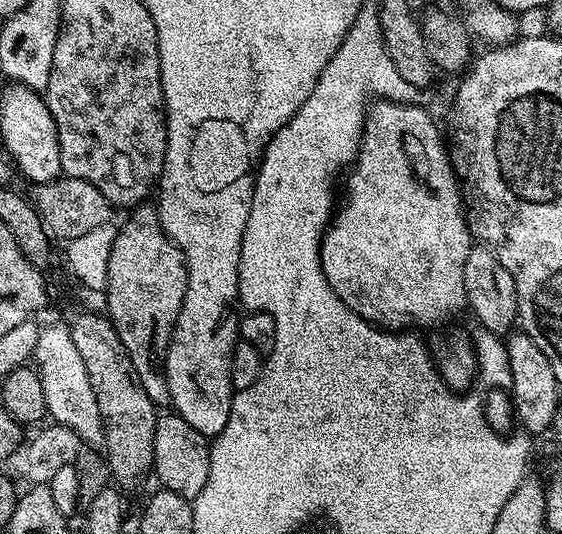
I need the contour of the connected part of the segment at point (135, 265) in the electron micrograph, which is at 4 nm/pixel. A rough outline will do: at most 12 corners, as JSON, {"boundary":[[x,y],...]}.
{"boundary":[[153,207],[108,254],[106,312],[156,406],[188,286]]}

